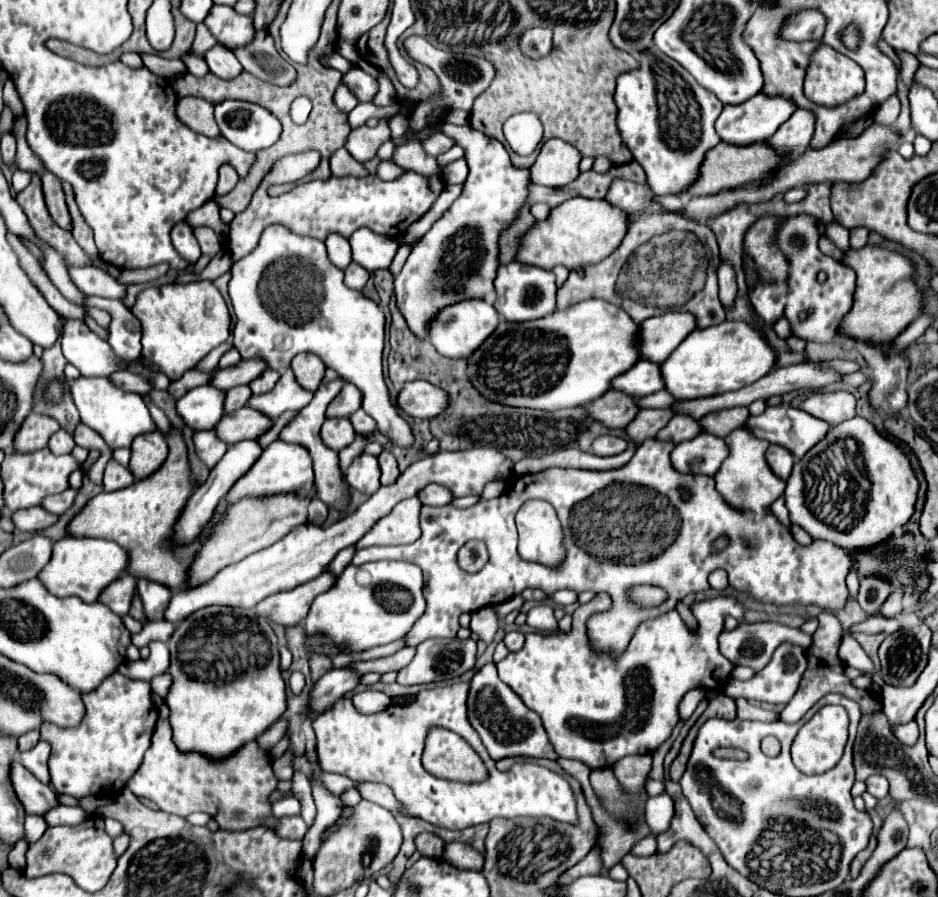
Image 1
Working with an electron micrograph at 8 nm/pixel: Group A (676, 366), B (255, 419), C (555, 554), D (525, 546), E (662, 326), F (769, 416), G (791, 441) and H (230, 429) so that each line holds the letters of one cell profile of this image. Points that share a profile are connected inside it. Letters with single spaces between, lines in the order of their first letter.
A
B H
C D
E
F G

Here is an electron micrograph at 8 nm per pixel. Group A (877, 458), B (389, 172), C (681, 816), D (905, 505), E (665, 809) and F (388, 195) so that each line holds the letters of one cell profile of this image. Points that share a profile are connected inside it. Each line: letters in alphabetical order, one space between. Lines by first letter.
A D
B
C
E
F

